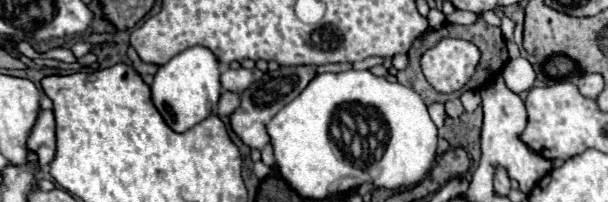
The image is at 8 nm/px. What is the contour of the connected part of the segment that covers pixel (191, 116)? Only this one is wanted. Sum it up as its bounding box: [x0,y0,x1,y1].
[150,46,220,132]

